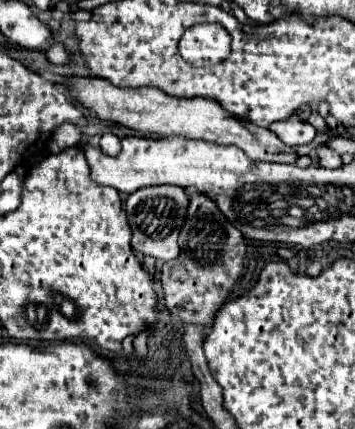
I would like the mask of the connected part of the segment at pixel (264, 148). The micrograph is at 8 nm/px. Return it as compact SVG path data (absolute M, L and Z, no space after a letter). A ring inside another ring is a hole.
M69 78L65 82L73 100L81 102L87 110L95 112L99 120L115 122L125 128L151 134L151 136L185 136L195 140L209 140L213 144L231 144L241 148L253 160L265 162L283 162L293 164L297 160L295 148L283 144L279 138L273 136L271 130L253 126L251 122L241 122L241 118L233 118L225 114L221 106L209 102L205 98L173 98L155 88L119 88L113 86L109 80L101 78Z

